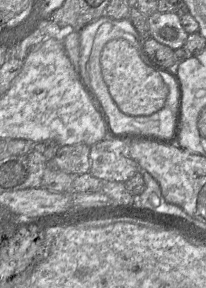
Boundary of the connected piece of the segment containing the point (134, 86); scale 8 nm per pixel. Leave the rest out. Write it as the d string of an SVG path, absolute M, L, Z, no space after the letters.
M121 38L109 40L101 51L100 63L109 93L121 112L134 117L149 116L164 107L168 86L143 52L128 41Z

